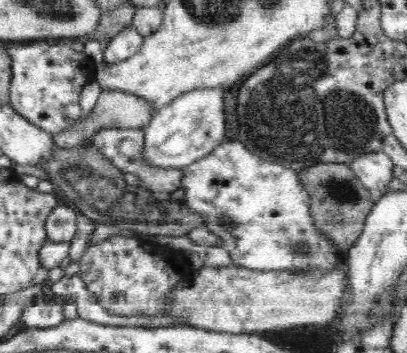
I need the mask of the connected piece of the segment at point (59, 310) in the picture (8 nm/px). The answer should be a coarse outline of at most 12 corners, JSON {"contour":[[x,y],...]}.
{"contour":[[32,302],[22,310],[29,329],[48,329],[64,320],[63,302]]}

